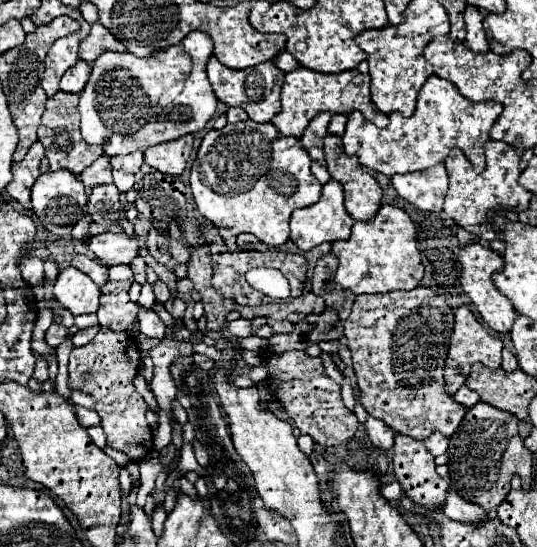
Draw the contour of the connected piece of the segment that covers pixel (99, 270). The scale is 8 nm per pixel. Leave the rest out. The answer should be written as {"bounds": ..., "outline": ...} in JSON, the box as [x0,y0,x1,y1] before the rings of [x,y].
{"bounds":[70,255,108,289],"outline":[[[74,255],[70,265],[80,269],[82,273],[86,273],[100,289],[108,283],[108,267],[102,265],[98,259],[92,259],[88,255]]]}

